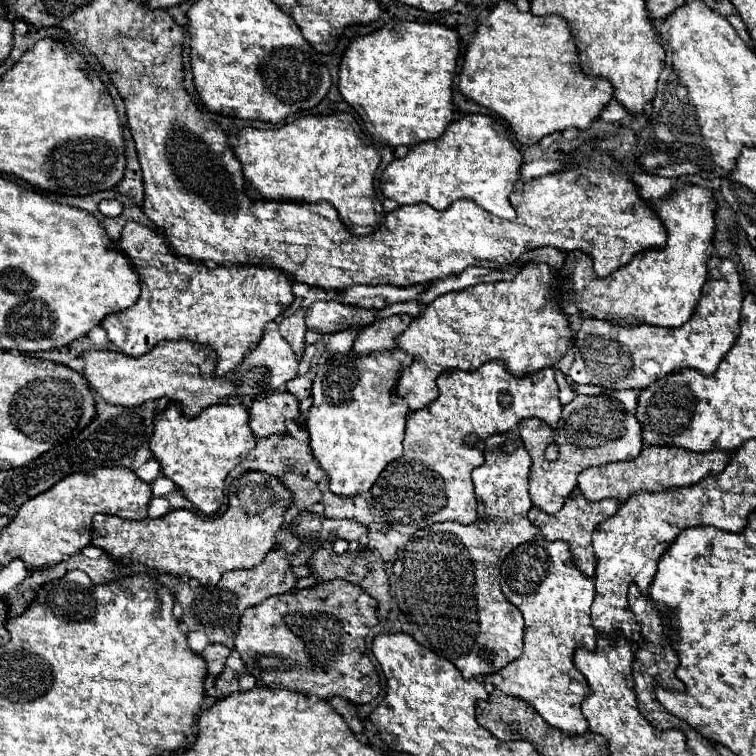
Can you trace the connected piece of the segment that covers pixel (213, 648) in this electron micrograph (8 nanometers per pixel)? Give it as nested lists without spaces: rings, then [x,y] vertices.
[[[210,643],[210,645],[204,649],[204,653],[202,653],[202,657],[206,659],[206,665],[208,665],[208,673],[214,675],[214,677],[220,675],[222,669],[224,669],[224,665],[226,665],[228,655],[230,655],[230,649],[228,649],[228,647]]]

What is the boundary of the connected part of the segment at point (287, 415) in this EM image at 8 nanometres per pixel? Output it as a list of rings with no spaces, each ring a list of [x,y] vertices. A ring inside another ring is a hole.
[[[290,393],[264,395],[250,405],[250,427],[256,437],[272,437],[286,433],[286,421],[296,421],[300,417],[298,399]]]

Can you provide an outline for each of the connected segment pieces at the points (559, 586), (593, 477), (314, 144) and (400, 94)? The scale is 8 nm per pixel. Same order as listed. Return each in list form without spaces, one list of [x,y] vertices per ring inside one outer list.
[[[540,533],[516,547],[500,567],[500,583],[506,599],[516,605],[526,621],[524,653],[508,663],[500,673],[482,681],[492,683],[512,697],[528,701],[542,719],[564,733],[586,733],[588,725],[580,711],[580,701],[588,695],[584,675],[574,667],[574,649],[596,647],[590,605],[594,601],[594,581],[580,575],[570,545],[566,541],[546,541]]]
[[[646,445],[642,453],[632,461],[608,463],[602,467],[588,467],[578,475],[578,487],[588,501],[602,499],[618,499],[620,503],[628,501],[638,489],[668,489],[668,487],[684,487],[698,483],[708,475],[716,475],[724,471],[730,461],[730,453],[724,451],[708,451],[708,453],[692,453],[688,449],[680,449],[676,445]]]
[[[334,113],[328,117],[306,115],[284,127],[274,129],[254,129],[246,127],[238,133],[238,145],[234,149],[236,157],[242,163],[248,195],[254,199],[278,199],[278,201],[330,201],[342,223],[354,235],[374,233],[384,221],[382,201],[376,199],[374,173],[380,165],[380,151],[374,147],[372,139],[362,131],[352,113]]]
[[[398,23],[354,37],[340,63],[338,89],[344,101],[364,117],[368,133],[380,143],[392,147],[418,145],[422,141],[438,139],[452,121],[452,81],[456,71],[456,57],[460,51],[460,37],[454,29],[440,23]]]

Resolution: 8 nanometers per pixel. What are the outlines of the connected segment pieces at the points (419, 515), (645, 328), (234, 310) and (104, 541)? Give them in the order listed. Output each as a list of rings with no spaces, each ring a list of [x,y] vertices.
[[[496,359],[476,371],[444,371],[436,385],[440,391],[436,401],[408,415],[404,455],[392,461],[370,489],[386,525],[406,535],[440,521],[474,523],[476,495],[470,473],[484,461],[486,439],[526,417],[538,417],[556,429],[562,409],[552,367],[514,377]]]
[[[712,257],[700,301],[684,325],[674,329],[650,325],[620,327],[610,321],[584,319],[582,329],[574,335],[574,347],[578,351],[568,375],[576,383],[592,383],[604,389],[644,389],[656,379],[684,367],[712,375],[740,335],[740,307],[742,281],[736,265],[730,259]]]
[[[128,221],[122,237],[118,241],[118,247],[130,257],[134,269],[140,275],[140,285],[142,285],[142,295],[140,299],[116,313],[108,315],[102,321],[102,327],[108,331],[108,341],[122,349],[126,355],[144,355],[148,353],[158,341],[178,341],[178,339],[188,339],[192,343],[200,345],[210,345],[216,355],[216,373],[226,375],[232,373],[232,369],[238,369],[240,361],[260,341],[264,335],[266,323],[274,321],[278,315],[282,315],[294,301],[292,295],[292,279],[284,271],[276,271],[274,267],[254,267],[254,265],[216,265],[216,267],[206,267],[202,263],[192,263],[186,261],[178,255],[172,253],[168,243],[164,241],[162,235],[158,235],[154,229],[140,225],[136,221]]]
[[[252,471],[252,473],[244,473],[236,481],[238,483],[232,483],[236,495],[230,495],[230,505],[226,513],[218,519],[210,519],[188,509],[176,509],[160,519],[142,519],[142,521],[126,521],[114,515],[96,515],[92,529],[92,545],[104,549],[110,557],[120,561],[130,561],[132,555],[132,559],[142,559],[144,565],[154,567],[158,571],[192,577],[200,585],[216,585],[222,573],[234,569],[250,569],[260,561],[264,561],[264,557],[276,545],[276,533],[284,523],[286,509],[288,505],[292,505],[290,489],[286,489],[284,483],[274,475]]]

